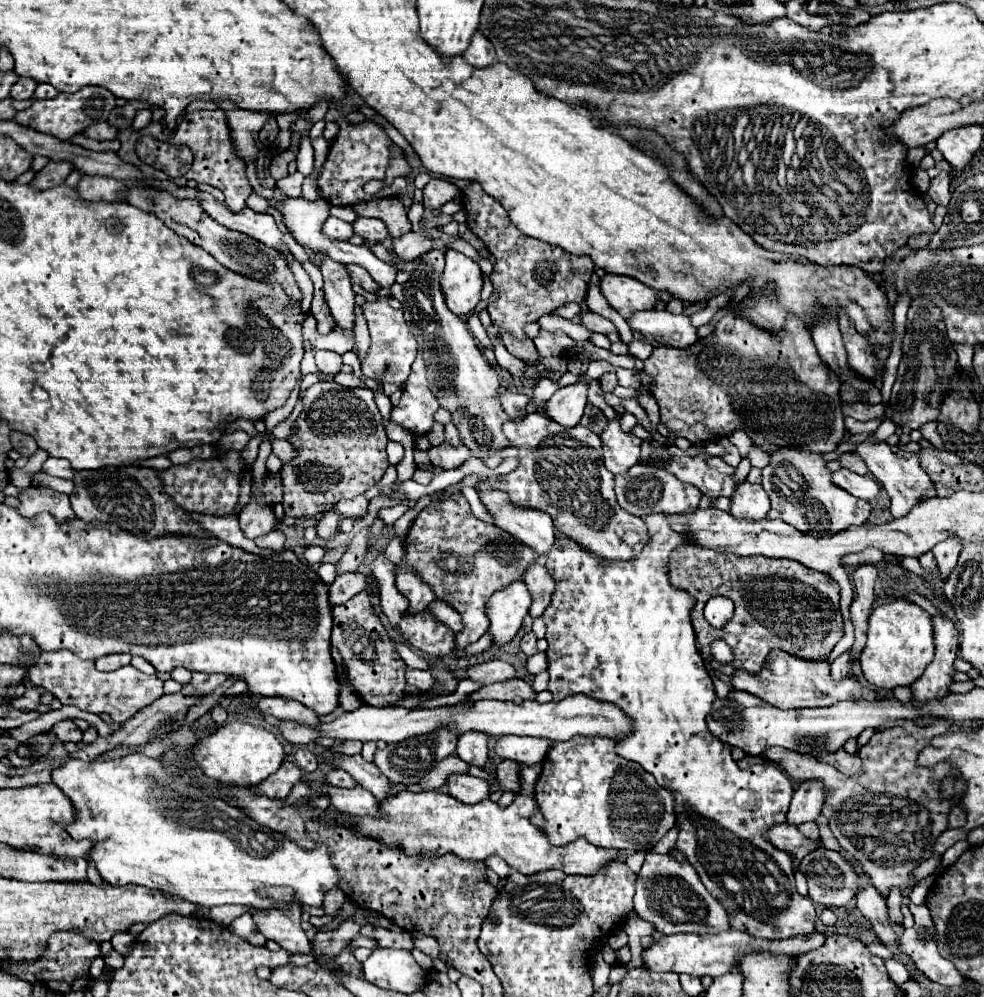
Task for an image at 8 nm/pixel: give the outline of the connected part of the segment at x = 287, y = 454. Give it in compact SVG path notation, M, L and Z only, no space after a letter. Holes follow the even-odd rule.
M271 437L271 445L273 445L273 455L277 455L283 463L289 461L291 457L295 457L295 451L289 449L287 441L285 439L277 439L277 437ZM289 449L289 451L287 451Z

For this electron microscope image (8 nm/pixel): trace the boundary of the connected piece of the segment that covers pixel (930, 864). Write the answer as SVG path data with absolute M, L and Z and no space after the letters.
M933 855L933 857L929 857L927 861L923 861L917 869L915 869L915 873L913 873L913 877L917 877L917 881L921 881L923 877L929 877L935 869L937 869L937 865L939 865L939 861L941 861L941 855L937 857L937 855Z

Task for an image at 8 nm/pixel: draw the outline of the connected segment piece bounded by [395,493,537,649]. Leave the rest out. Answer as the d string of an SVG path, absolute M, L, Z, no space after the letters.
M461 493L447 497L443 505L425 507L413 521L407 537L403 557L395 567L409 567L423 583L427 583L435 597L453 607L461 619L463 629L455 633L457 649L475 643L489 627L484 612L487 597L521 579L523 569L535 561L535 553L513 539L507 531L479 521Z

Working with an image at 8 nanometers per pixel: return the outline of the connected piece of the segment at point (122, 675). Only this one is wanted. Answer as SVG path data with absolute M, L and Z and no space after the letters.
M41 653L39 661L31 667L29 679L35 687L51 691L63 705L75 705L89 713L109 713L111 719L119 723L131 719L139 709L151 705L163 695L163 681L155 675L145 675L131 665L111 673L101 673L95 669L93 661L83 661L73 653Z

